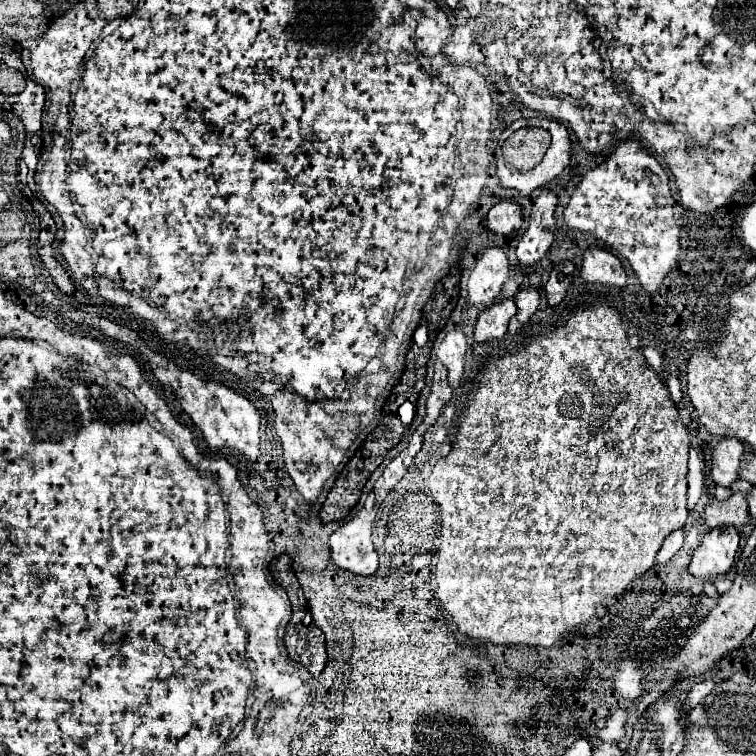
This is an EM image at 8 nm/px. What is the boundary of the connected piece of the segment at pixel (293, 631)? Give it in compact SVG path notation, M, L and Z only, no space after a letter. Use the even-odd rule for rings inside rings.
M287 625L287 635L285 635L285 647L289 651L289 657L295 661L301 661L313 677L319 677L325 663L327 663L327 653L325 653L325 635L317 625Z

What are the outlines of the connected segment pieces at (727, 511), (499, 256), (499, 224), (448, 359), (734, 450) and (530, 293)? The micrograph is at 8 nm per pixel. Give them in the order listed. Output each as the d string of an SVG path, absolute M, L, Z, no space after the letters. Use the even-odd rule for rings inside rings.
M733 493L725 501L713 499L705 507L705 523L709 525L709 529L717 525L741 527L747 523L747 519L749 519L749 511L747 511L747 499L743 493Z
M489 247L469 277L469 301L479 307L493 305L509 275L509 259L503 247Z
M503 199L491 207L487 215L487 223L493 233L511 237L523 223L523 209L519 203Z
M453 329L445 335L445 339L439 345L437 357L439 361L445 363L445 367L449 369L449 385L453 389L459 387L459 381L463 377L463 369L465 369L465 353L469 349L467 337L463 335L463 331Z
M735 437L721 439L713 449L711 477L715 483L729 487L739 477L739 459L743 455L743 443Z
M533 287L519 289L517 295L515 295L515 303L517 303L517 319L519 319L519 323L527 323L531 319L531 315L539 307L539 291L533 289Z

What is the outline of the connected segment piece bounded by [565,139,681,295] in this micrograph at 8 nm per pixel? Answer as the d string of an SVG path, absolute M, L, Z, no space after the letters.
M631 139L621 143L601 165L585 173L565 207L565 221L573 231L597 235L607 249L625 257L635 267L641 285L653 295L667 273L677 267L681 245L673 207L675 199L671 197L665 169L641 143Z

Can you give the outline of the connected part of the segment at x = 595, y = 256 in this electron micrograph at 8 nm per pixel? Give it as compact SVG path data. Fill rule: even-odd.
M589 247L583 253L581 279L583 281L597 281L603 285L625 287L627 273L625 273L621 261L611 251L601 249L601 247Z

